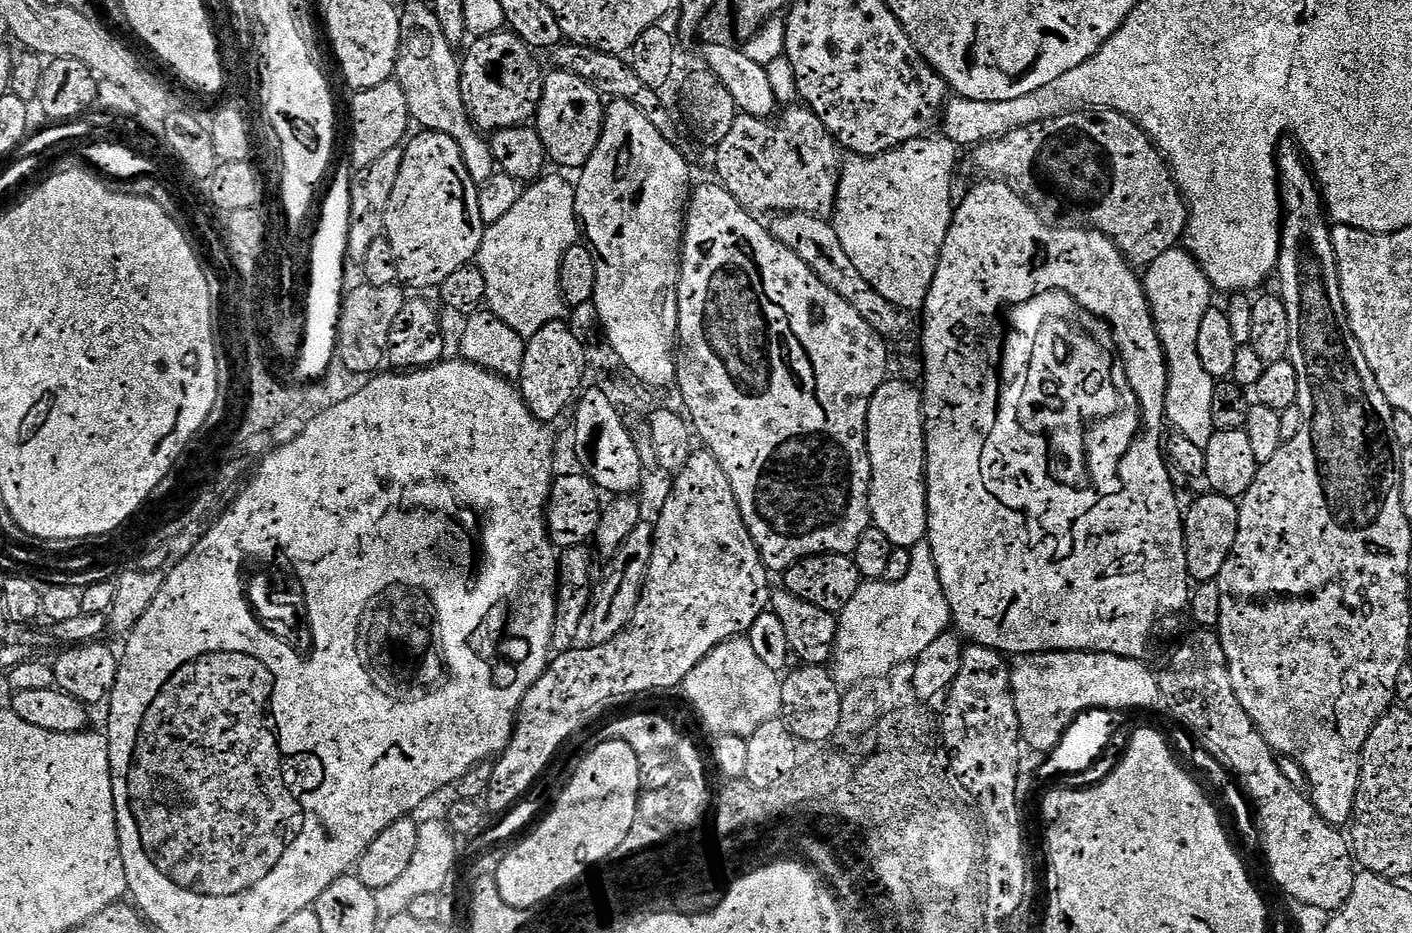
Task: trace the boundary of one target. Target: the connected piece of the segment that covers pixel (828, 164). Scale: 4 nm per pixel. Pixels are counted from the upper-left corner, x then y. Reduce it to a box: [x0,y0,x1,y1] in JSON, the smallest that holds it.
[714,106,841,214]

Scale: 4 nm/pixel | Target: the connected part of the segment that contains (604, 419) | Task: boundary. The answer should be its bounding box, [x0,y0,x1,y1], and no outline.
[572,390,646,494]

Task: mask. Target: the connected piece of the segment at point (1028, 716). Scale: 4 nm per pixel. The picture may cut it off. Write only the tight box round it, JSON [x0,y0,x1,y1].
[1011,652,1160,753]

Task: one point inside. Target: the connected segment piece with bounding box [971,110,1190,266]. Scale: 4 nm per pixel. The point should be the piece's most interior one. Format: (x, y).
(1102, 173)

